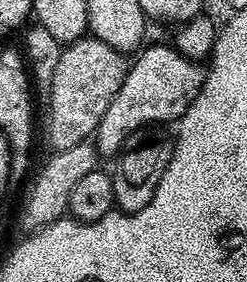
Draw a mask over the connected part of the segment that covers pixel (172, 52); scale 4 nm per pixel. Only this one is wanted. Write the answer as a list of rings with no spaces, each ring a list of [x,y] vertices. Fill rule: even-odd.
[[[173,45],[148,47],[137,52],[138,60],[129,64],[124,85],[120,85],[116,97],[112,97],[112,105],[108,105],[104,117],[100,117],[100,125],[92,139],[99,156],[117,156],[127,137],[141,127],[173,124],[182,118],[188,105],[203,94],[206,71],[201,62],[184,57]]]

